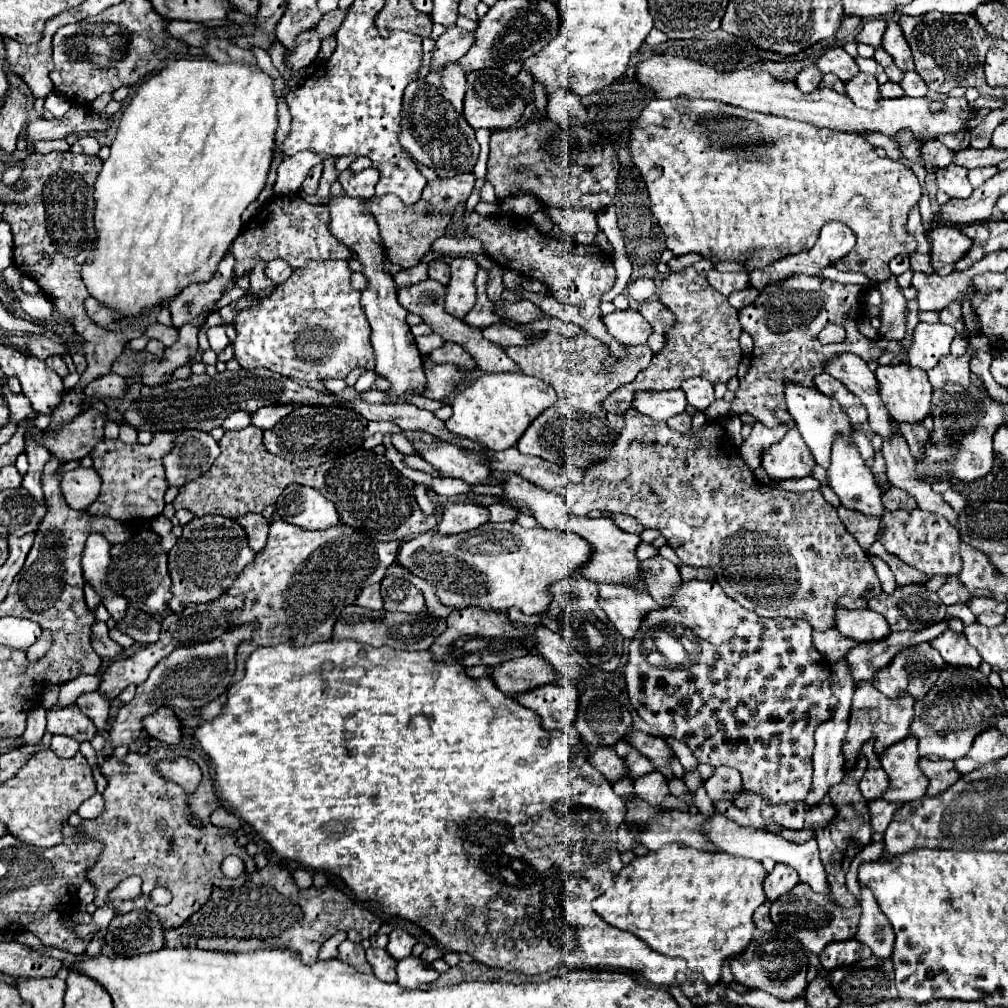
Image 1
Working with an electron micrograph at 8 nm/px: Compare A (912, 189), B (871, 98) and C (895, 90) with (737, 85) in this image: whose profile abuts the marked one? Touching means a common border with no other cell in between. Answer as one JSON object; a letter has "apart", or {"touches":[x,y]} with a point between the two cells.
{"A":{"touches":[759,112]},"B":{"touches":[860,106]},"C":{"touches":[893,98]}}

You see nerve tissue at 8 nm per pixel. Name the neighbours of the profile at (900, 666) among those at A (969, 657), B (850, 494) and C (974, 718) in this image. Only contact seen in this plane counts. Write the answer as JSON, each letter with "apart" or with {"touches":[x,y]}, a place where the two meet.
{"A":{"touches":[939,653]},"B":"apart","C":{"touches":[932,686]}}

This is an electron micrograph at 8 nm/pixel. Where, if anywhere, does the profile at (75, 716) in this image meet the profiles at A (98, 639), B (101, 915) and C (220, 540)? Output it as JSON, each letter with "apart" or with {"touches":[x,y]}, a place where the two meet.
{"A":"apart","B":"apart","C":"apart"}

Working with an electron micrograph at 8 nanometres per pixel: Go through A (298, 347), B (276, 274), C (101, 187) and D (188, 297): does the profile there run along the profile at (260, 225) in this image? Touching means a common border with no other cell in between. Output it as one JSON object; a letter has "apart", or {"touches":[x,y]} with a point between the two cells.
{"A":{"touches":[320,261]},"B":{"touches":[283,260]},"C":{"touches":[236,238]},"D":{"touches":[233,266]}}

